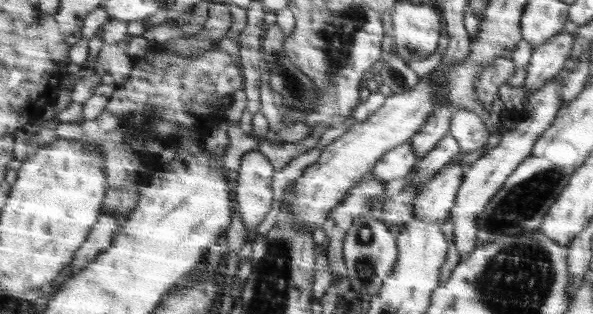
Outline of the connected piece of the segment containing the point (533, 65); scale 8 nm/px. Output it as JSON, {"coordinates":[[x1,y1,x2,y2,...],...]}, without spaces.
{"coordinates":[[563,30,533,48,523,84,530,96,561,71,572,46,573,36]]}

